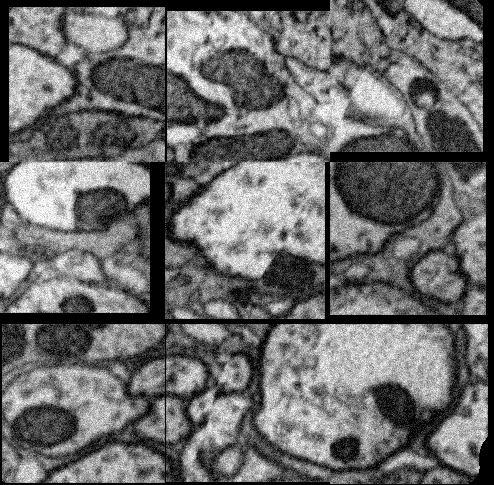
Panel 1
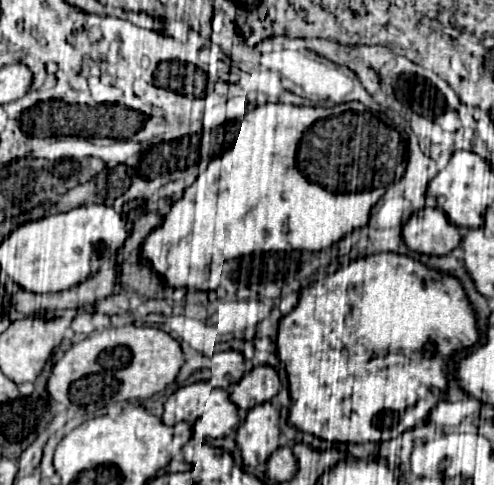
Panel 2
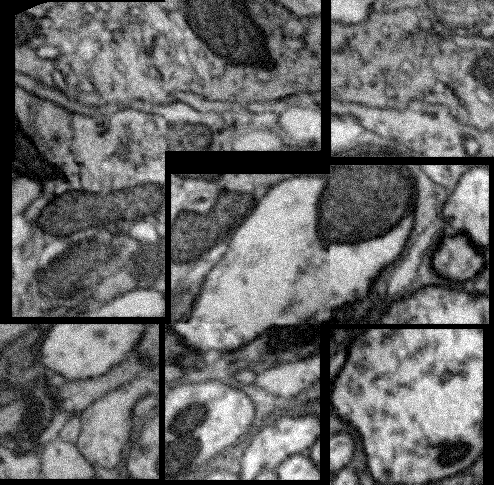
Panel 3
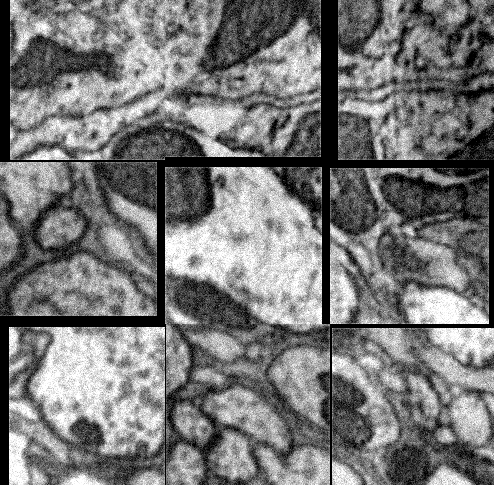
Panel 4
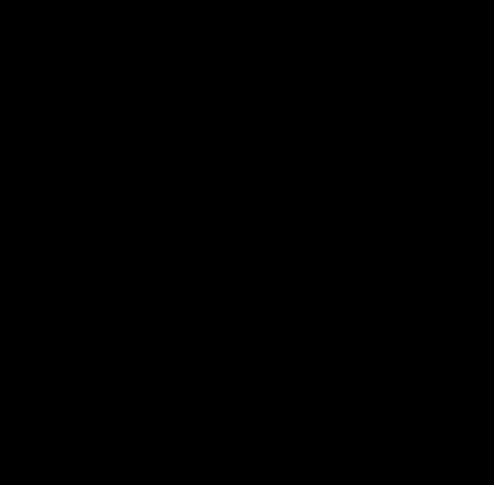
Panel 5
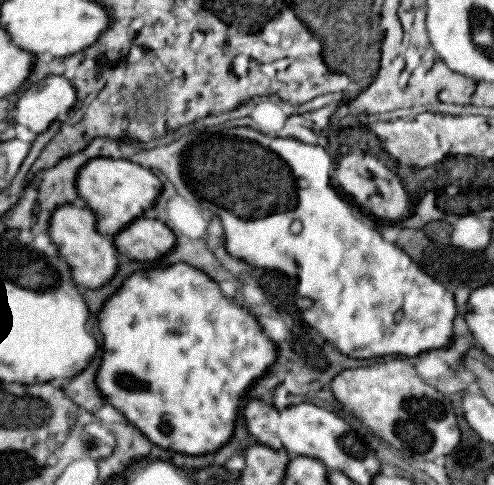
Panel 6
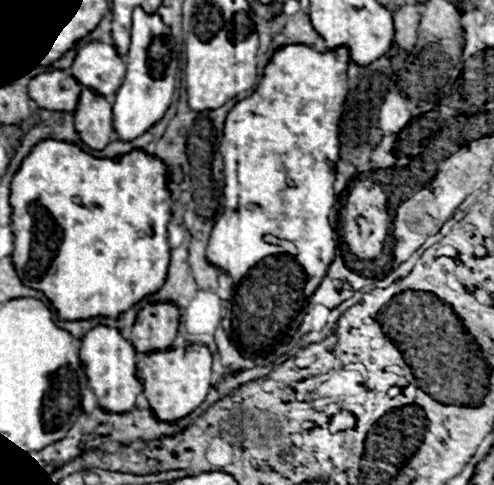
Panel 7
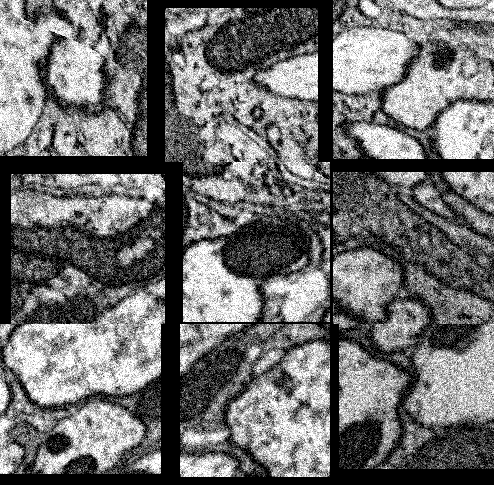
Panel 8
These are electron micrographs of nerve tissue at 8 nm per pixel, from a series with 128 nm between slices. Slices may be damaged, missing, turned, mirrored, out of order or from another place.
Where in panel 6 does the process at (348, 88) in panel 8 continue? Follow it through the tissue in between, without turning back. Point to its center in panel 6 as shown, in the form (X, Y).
(57, 24)

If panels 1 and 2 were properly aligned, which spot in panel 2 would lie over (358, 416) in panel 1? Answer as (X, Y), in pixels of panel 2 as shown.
(406, 376)

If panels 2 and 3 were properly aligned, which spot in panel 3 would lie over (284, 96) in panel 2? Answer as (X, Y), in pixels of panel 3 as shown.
(290, 141)

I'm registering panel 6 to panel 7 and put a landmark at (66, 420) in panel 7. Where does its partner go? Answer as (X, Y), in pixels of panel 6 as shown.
(30, 258)

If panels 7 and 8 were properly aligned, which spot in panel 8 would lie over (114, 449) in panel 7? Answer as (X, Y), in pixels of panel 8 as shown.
(441, 255)

